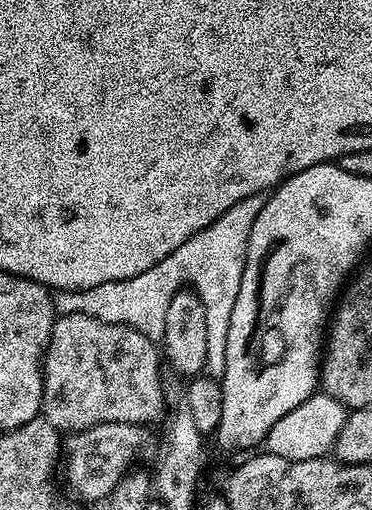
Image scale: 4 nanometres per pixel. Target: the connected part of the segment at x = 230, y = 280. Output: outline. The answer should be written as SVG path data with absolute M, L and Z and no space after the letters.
M265 194L247 196L239 204L231 204L215 224L195 232L175 252L163 256L155 268L139 272L127 280L115 280L86 290L71 290L53 294L53 309L58 315L86 314L111 324L123 324L143 332L154 340L165 337L167 304L186 288L193 290L203 300L207 312L207 374L210 378L225 377L227 364L227 328L231 328L231 312L235 308L235 296L239 296L239 284L243 280L243 268L247 256L247 244L251 236L251 224L265 207Z

